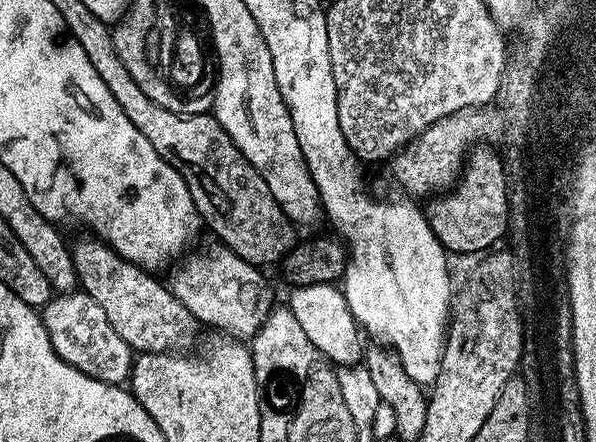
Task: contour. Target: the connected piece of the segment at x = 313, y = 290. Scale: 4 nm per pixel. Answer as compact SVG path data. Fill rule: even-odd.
M334 284L300 285L290 291L292 292L289 302L290 311L297 319L297 323L301 323L301 331L305 331L309 343L313 343L317 351L321 351L324 357L337 365L358 366L364 356L364 338L361 336L359 322L349 311L349 303L345 299L342 288ZM359 356L361 356L360 361Z

